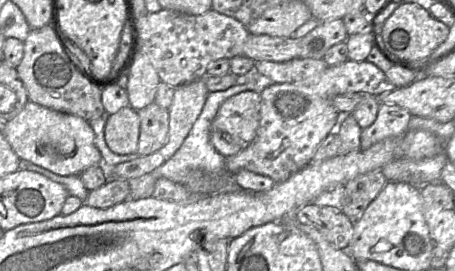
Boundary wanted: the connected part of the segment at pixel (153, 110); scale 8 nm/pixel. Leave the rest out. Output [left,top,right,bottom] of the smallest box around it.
[136,102,169,156]

